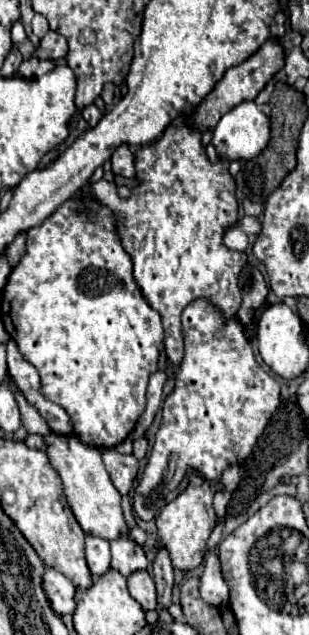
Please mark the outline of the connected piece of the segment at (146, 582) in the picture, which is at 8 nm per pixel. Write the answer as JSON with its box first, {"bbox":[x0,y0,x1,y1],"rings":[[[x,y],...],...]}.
{"bbox":[127,570,157,610],"rings":[[[137,570],[127,576],[127,586],[129,594],[143,606],[143,610],[153,610],[157,608],[157,592],[155,592],[155,582],[149,576],[147,570]]]}

